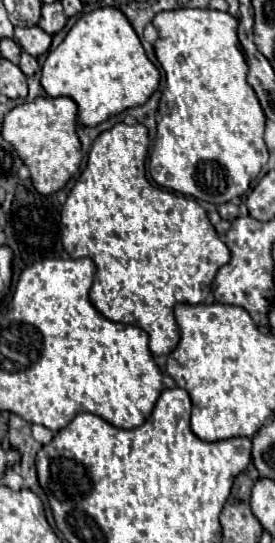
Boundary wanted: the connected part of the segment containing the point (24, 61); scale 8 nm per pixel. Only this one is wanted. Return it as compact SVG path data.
M21 52L21 64L19 64L19 68L21 68L27 76L31 76L31 74L35 74L35 72L39 70L37 60L35 60L31 54L27 54L27 52Z

